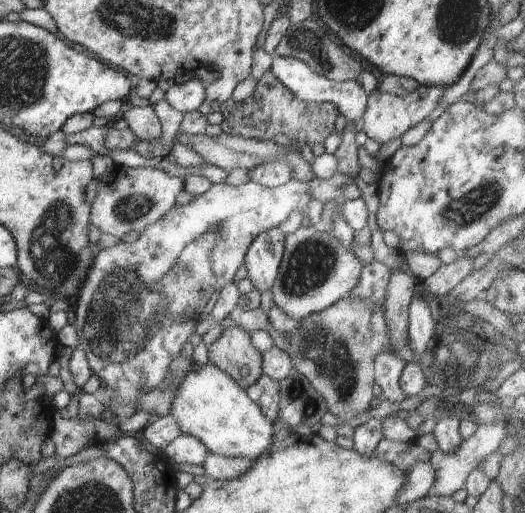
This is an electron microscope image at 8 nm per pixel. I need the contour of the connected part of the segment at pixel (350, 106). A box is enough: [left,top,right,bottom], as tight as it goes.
[270,55,369,122]

